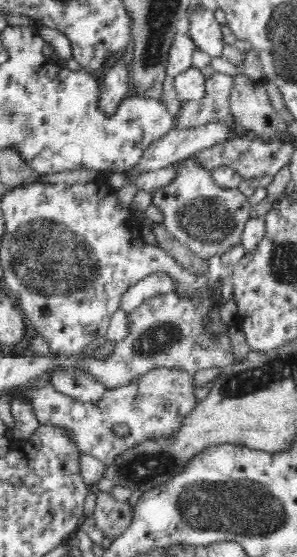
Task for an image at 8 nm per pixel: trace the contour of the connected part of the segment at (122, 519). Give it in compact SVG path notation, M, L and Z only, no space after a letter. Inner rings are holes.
M98 492L94 523L98 531L110 539L116 541L133 521L134 505L127 501L117 501L109 492Z

